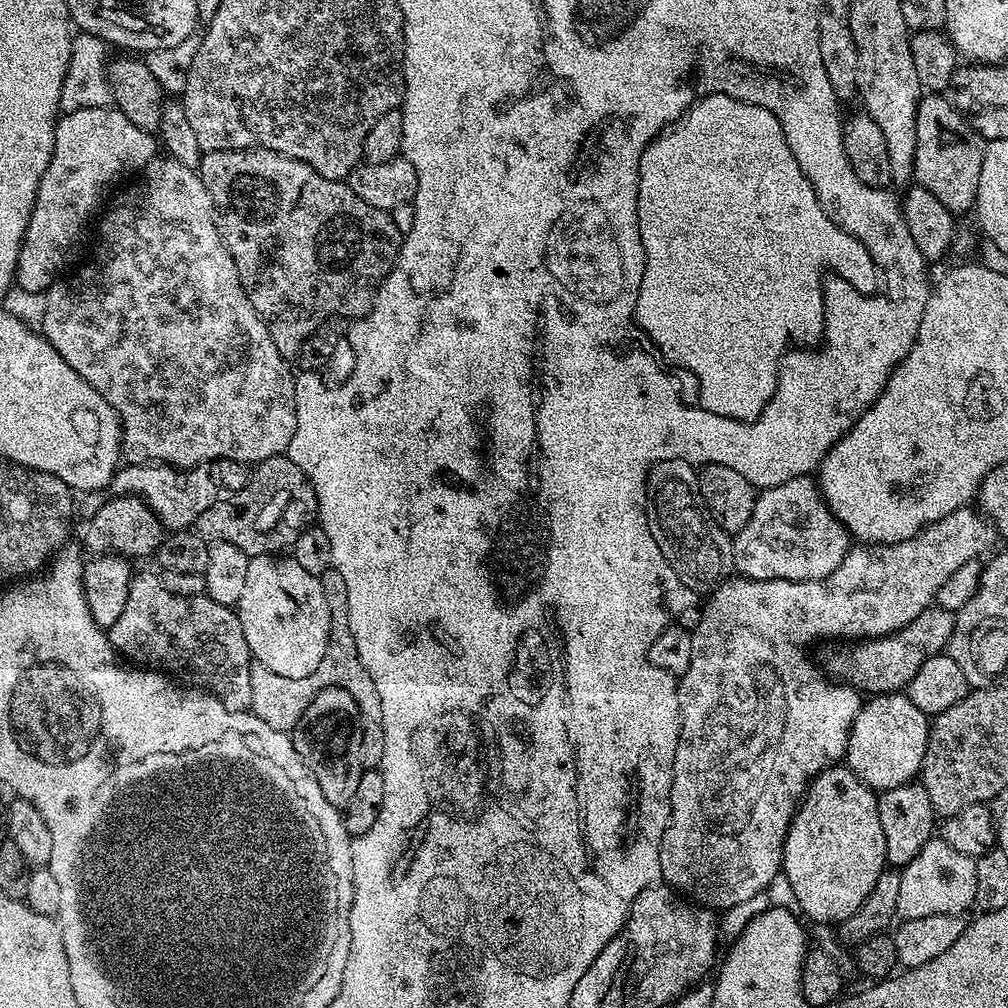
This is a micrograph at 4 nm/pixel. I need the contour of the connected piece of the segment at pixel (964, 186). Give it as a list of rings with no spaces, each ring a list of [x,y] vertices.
[[[944,94],[921,95],[916,115],[915,183],[930,190],[953,214],[971,213],[976,207],[978,174],[982,174],[985,141],[980,139],[969,117],[963,116]]]

